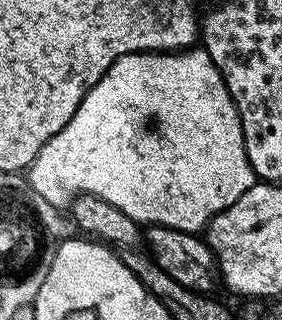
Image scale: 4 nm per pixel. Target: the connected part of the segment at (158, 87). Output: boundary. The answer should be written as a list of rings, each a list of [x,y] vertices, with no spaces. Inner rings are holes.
[[[192,46],[178,52],[134,52],[117,58],[117,62],[113,62],[113,66],[109,66],[107,73],[99,79],[97,86],[93,86],[87,91],[85,98],[77,106],[73,118],[69,118],[67,125],[45,142],[44,148],[30,164],[29,174],[31,174],[31,192],[45,198],[59,209],[66,209],[77,194],[86,194],[117,206],[117,210],[125,210],[125,214],[129,214],[129,218],[139,221],[140,225],[160,224],[169,226],[173,230],[196,234],[202,233],[206,229],[207,223],[216,214],[233,206],[233,202],[237,202],[237,198],[241,198],[241,194],[245,194],[245,190],[249,190],[257,182],[255,171],[249,166],[249,158],[245,154],[245,142],[237,106],[217,70],[213,58],[209,58],[207,49],[202,46]]]

